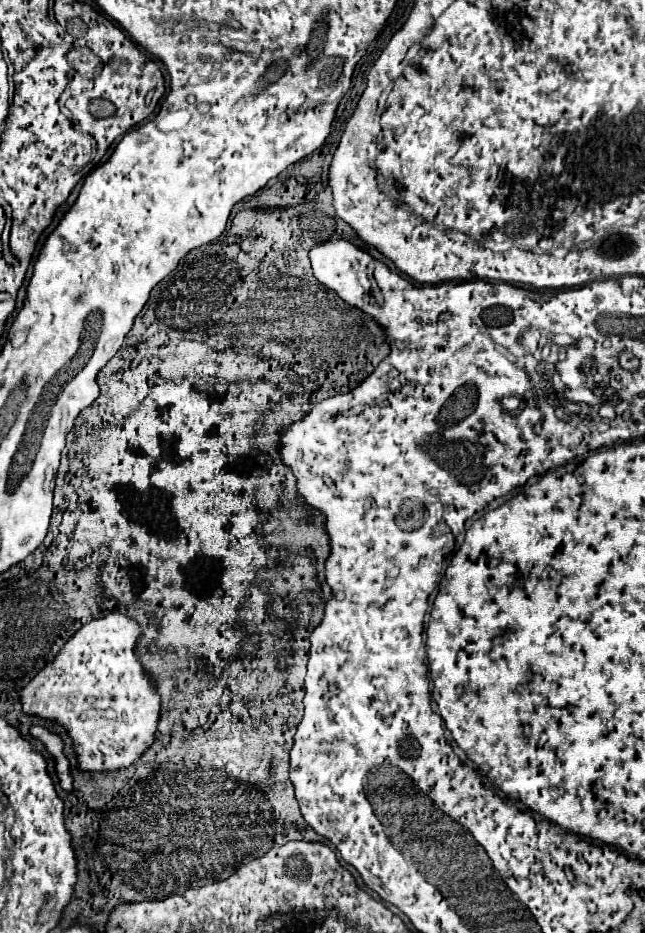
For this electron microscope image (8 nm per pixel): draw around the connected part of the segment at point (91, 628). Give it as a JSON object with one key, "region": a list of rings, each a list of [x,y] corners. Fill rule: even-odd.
{"region":[[[108,612],[84,624],[24,688],[18,698],[24,714],[58,722],[72,738],[80,772],[116,772],[132,766],[156,738],[160,694],[142,668],[136,642],[142,626],[122,614]]]}

